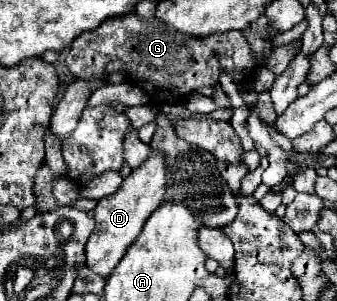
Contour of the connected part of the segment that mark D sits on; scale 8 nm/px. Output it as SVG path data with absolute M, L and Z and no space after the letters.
M151 150L149 158L137 166L121 184L121 188L107 196L101 198L97 208L95 208L95 232L91 234L89 242L87 242L87 268L93 270L95 274L101 276L109 276L113 272L113 268L121 262L121 258L125 256L127 248L133 244L133 240L139 236L145 220L159 208L159 204L163 202L163 194L165 194L165 154L159 150Z

